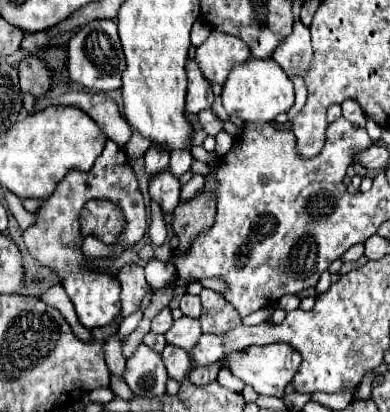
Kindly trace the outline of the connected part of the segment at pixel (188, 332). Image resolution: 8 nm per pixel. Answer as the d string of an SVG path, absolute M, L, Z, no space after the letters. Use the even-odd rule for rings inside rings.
M181 317L173 323L173 327L165 333L167 343L185 349L187 353L191 353L201 337L201 323L199 319L191 319L191 317Z

